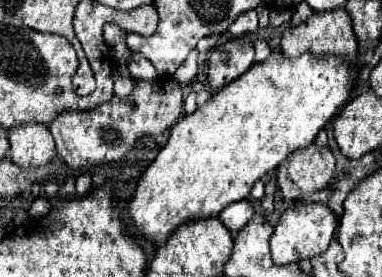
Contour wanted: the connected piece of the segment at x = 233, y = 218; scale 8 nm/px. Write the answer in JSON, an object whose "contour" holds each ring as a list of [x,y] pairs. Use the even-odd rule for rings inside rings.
{"contour":[[[240,200],[240,202],[234,202],[230,206],[226,206],[220,214],[218,214],[218,220],[232,232],[236,234],[254,214],[254,208],[250,206],[248,200]]]}

